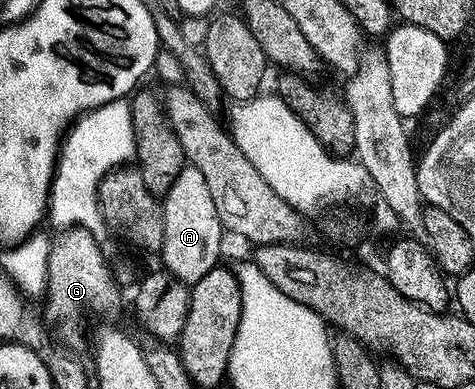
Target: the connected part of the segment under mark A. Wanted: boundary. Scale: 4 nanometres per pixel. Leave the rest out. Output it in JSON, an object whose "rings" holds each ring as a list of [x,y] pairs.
{"rings":[[[190,164],[182,168],[163,197],[163,209],[165,231],[159,257],[165,261],[164,269],[186,284],[203,280],[203,276],[207,276],[207,272],[211,272],[211,268],[215,268],[222,261],[223,229],[214,201],[211,200],[210,189],[207,188],[206,177],[199,172],[199,168]]]}

